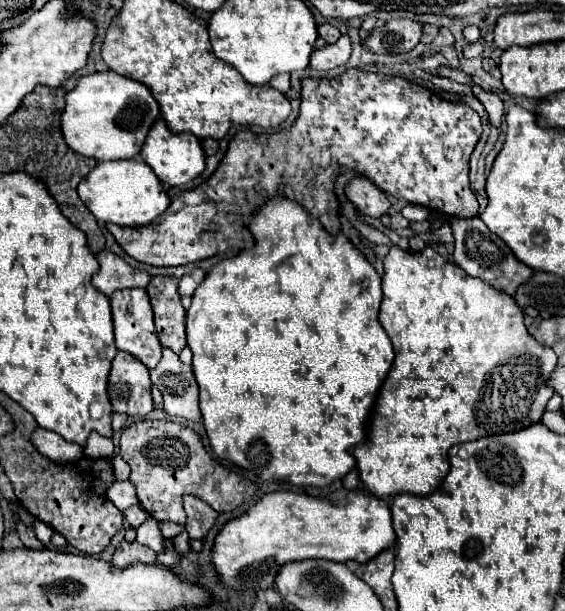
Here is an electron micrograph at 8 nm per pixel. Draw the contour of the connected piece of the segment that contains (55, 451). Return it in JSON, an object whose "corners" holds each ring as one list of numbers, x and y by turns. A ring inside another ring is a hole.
{"corners":[[35,428,30,441,45,458,51,458,55,462,75,462,83,458,83,448,79,444,67,442,59,434,47,432,43,428]]}

